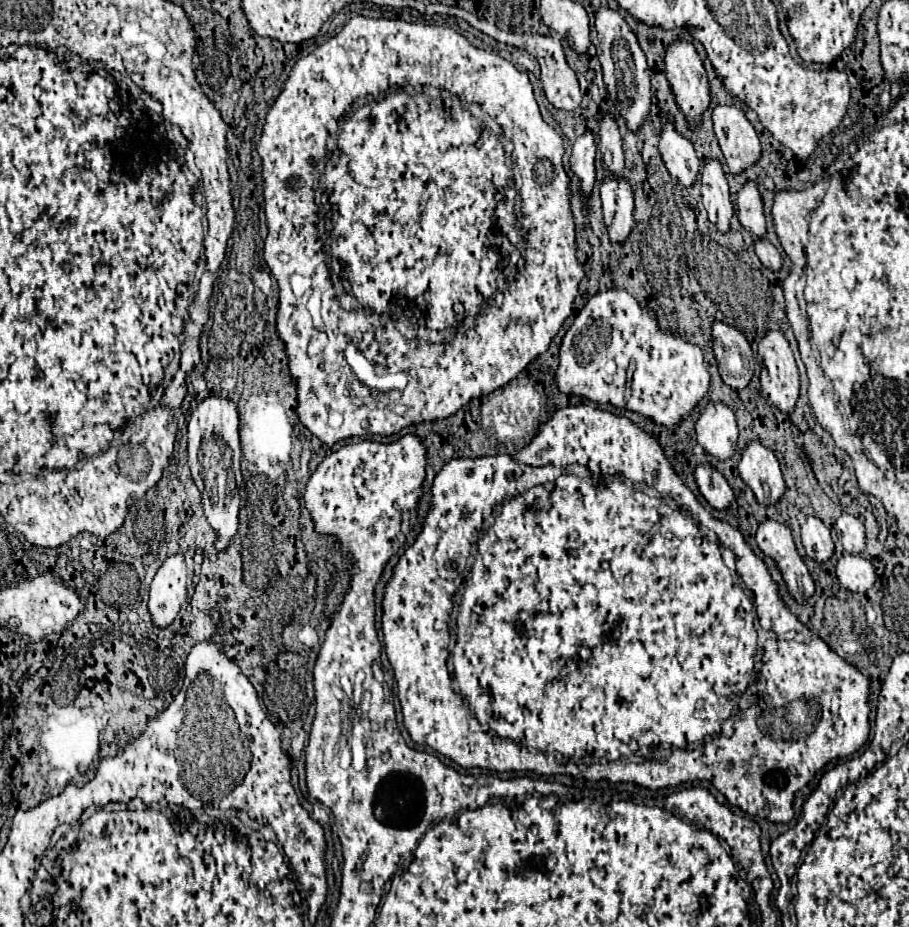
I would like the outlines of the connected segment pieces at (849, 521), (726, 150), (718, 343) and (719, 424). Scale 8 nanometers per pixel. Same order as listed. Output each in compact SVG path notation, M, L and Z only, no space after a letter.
M848 513L840 515L836 521L836 533L848 553L858 555L864 551L864 525L856 517Z
M716 107L712 113L714 133L732 175L750 169L762 155L752 123L738 107Z
M724 323L714 325L712 337L722 381L732 389L744 389L754 375L754 353L750 343L736 327Z
M708 403L696 421L698 445L718 461L726 461L734 455L736 439L738 427L734 411L722 403Z

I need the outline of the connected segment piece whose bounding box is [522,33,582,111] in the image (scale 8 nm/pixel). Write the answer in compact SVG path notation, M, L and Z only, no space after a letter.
M522 33L522 49L530 51L540 65L540 81L548 101L556 109L574 111L580 101L580 87L576 73L568 67L562 45L556 37L542 37Z

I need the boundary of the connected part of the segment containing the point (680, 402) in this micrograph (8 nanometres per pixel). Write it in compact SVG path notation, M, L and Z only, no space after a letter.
M608 289L588 299L576 315L560 345L560 365L556 369L556 385L564 395L586 397L594 403L610 403L618 409L628 409L650 419L656 425L672 429L684 421L702 401L710 385L710 373L702 363L702 351L686 343L680 335L668 335L660 329L650 309L644 309L624 289Z

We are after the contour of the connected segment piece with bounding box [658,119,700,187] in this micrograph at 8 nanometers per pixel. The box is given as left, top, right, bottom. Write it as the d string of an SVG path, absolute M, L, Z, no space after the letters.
M670 119L670 123L662 125L658 149L660 149L662 161L664 161L670 177L676 179L684 187L692 187L696 183L700 159L696 157L692 143L688 139L684 139L680 133L676 133L672 119Z

